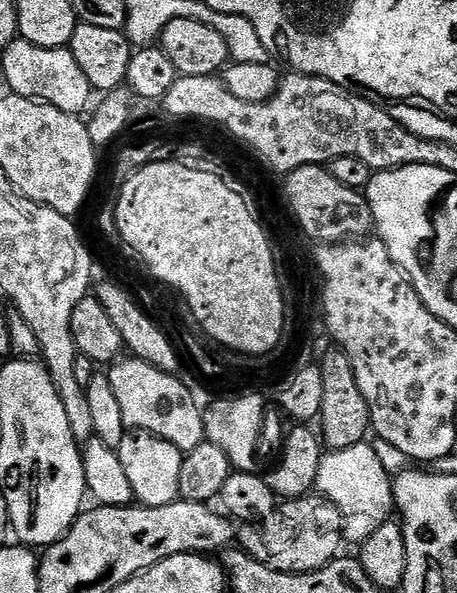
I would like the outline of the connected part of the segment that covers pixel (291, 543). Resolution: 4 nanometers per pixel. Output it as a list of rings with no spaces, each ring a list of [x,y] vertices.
[[[325,501],[324,526],[272,526],[269,530],[260,530],[259,525],[244,524],[238,530],[239,549],[247,552],[251,558],[282,572],[314,572],[341,553],[344,525],[342,516],[334,504]]]

